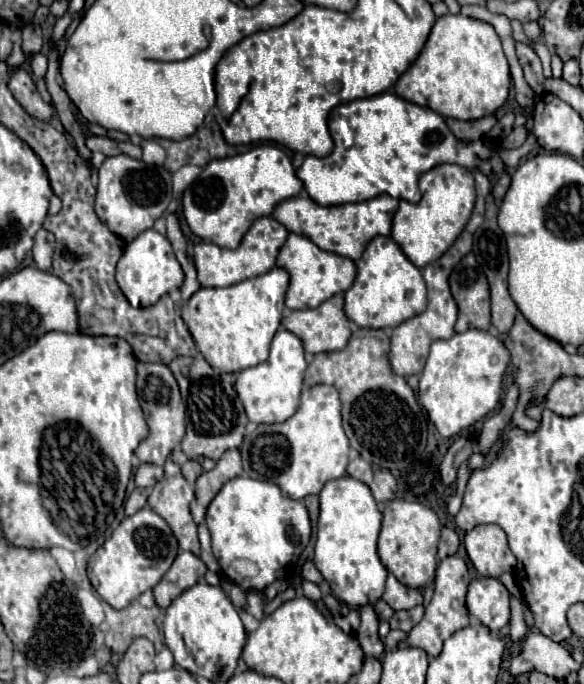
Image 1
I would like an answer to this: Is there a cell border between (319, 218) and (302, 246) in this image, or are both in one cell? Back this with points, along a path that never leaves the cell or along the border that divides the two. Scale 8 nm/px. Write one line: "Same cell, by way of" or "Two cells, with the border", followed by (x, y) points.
Two cells, with the border (289, 233), (304, 235), (304, 237), (308, 237), (320, 249), (336, 253), (336, 255), (341, 255), (342, 257)

